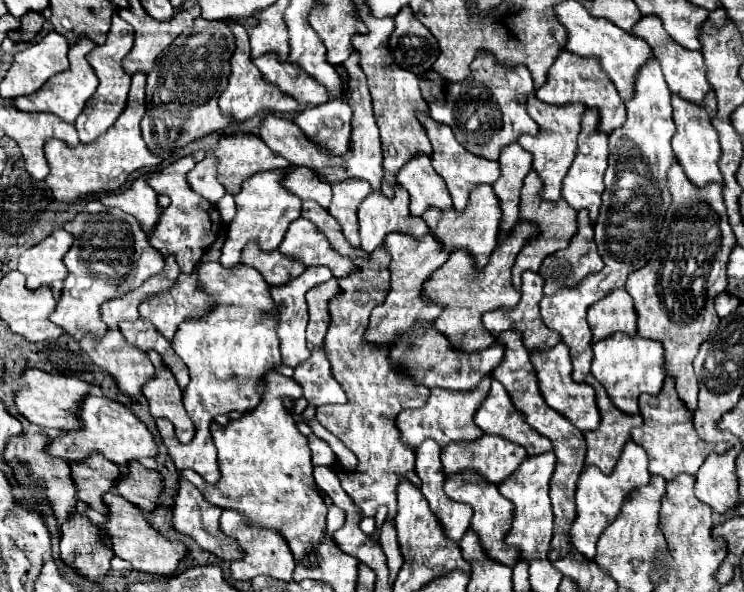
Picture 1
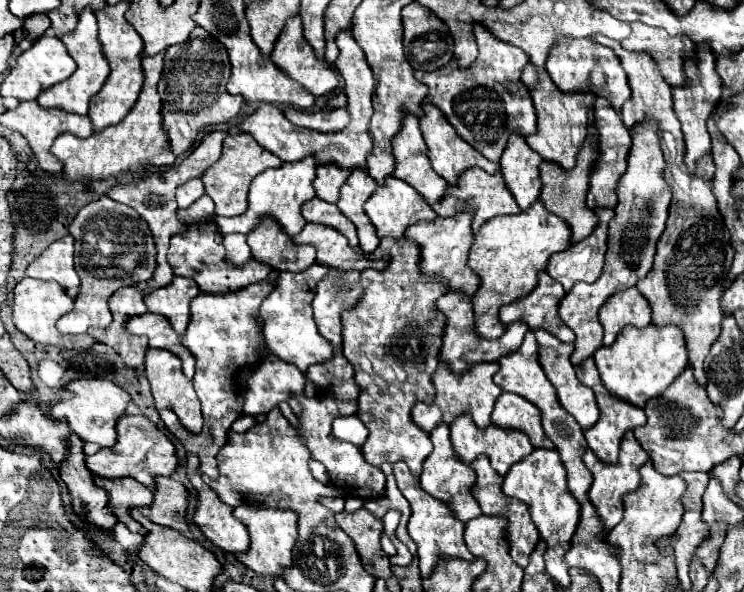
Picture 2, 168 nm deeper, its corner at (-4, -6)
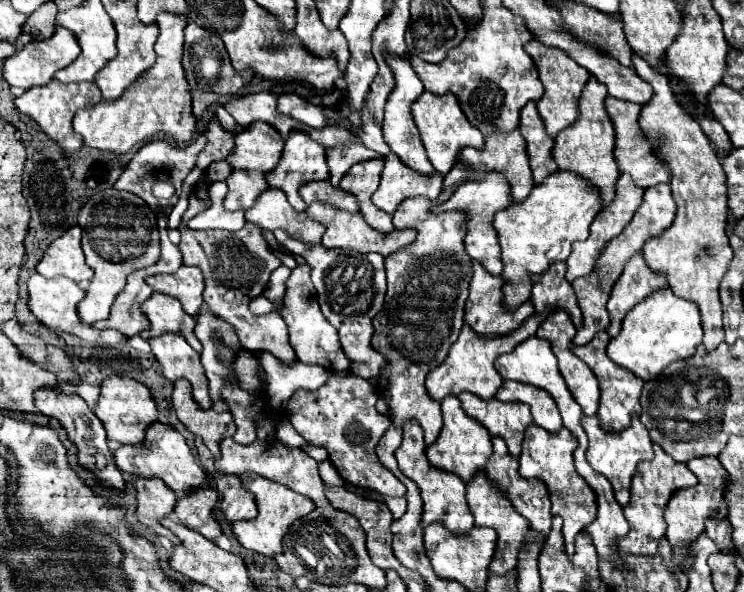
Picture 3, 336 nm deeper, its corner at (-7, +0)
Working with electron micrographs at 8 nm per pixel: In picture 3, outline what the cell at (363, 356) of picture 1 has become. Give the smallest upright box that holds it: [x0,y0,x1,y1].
[372,186,472,444]

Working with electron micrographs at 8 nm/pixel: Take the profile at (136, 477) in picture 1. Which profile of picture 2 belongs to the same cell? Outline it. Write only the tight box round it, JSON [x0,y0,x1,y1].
[147,476,189,534]

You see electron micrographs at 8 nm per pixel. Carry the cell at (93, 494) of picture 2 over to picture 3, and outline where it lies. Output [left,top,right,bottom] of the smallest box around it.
[34,388,124,488]

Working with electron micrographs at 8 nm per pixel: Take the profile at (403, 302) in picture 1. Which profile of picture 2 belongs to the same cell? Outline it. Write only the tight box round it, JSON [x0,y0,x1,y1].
[405,214,479,296]

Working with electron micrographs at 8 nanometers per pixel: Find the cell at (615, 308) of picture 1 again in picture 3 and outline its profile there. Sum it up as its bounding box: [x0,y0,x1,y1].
[608,250,668,338]

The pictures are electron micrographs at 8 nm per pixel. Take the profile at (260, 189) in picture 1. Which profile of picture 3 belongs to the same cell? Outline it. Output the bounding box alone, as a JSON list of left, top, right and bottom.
[266,130,328,212]

